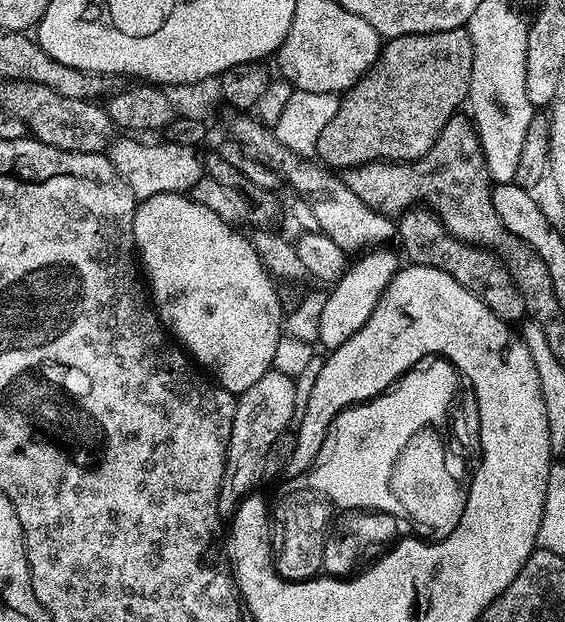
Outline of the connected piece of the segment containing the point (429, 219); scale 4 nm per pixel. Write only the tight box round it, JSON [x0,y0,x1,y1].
[398,204,525,324]

